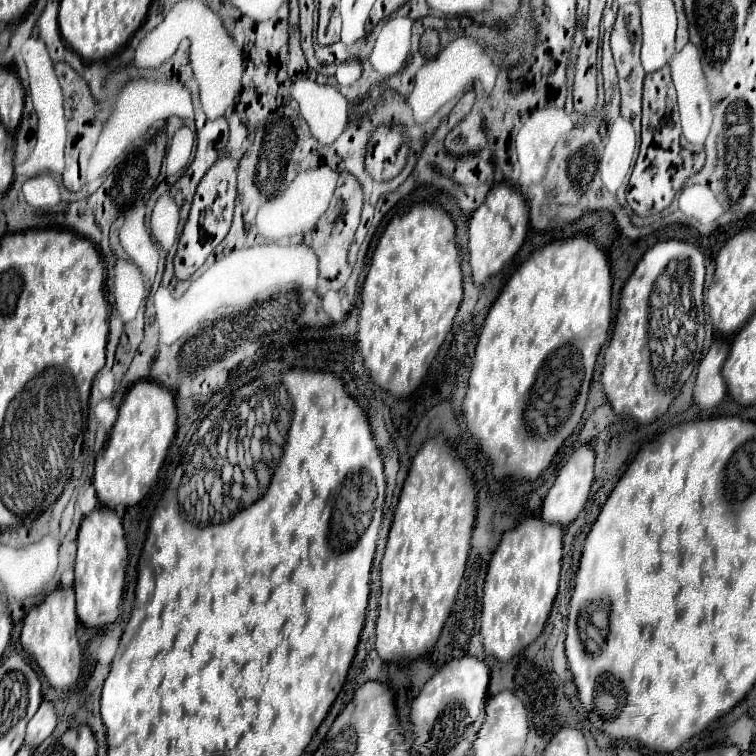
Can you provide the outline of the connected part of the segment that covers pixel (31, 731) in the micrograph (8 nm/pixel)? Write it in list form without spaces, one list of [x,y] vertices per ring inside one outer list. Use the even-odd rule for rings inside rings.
[[[43,700],[37,714],[27,724],[25,744],[31,748],[39,746],[55,730],[55,724],[57,724],[57,714],[55,714],[53,704],[49,700]]]

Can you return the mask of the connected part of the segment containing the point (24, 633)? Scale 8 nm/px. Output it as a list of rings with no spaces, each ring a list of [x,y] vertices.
[[[55,588],[45,600],[33,606],[23,618],[21,630],[21,644],[25,652],[29,652],[39,668],[43,670],[45,678],[53,688],[67,690],[71,684],[77,682],[81,672],[81,648],[77,642],[77,614],[75,614],[75,592],[73,588]]]

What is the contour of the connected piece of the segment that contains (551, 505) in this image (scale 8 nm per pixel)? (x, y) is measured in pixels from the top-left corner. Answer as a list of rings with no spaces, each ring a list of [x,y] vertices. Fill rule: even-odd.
[[[583,444],[579,446],[565,462],[565,466],[559,470],[553,486],[549,488],[545,500],[543,500],[543,510],[541,510],[541,518],[545,522],[551,524],[563,524],[569,526],[577,514],[583,510],[587,496],[589,496],[589,488],[593,482],[593,462],[595,462],[595,450],[591,444]]]

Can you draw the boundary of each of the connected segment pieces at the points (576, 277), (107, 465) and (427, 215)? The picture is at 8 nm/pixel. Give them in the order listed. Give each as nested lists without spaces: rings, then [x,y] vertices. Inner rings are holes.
[[[587,236],[557,238],[549,244],[533,250],[531,256],[515,270],[515,274],[503,286],[499,298],[493,302],[493,306],[485,318],[485,324],[481,328],[481,334],[479,334],[479,342],[477,342],[477,350],[475,350],[475,358],[473,358],[473,368],[471,368],[471,376],[469,376],[469,390],[467,390],[467,396],[463,402],[463,412],[465,412],[465,420],[467,420],[467,430],[479,440],[483,452],[489,454],[489,458],[495,466],[495,478],[515,476],[521,480],[535,480],[551,464],[559,446],[573,434],[575,426],[581,422],[585,402],[587,402],[589,384],[593,378],[595,360],[597,360],[601,346],[607,340],[607,332],[611,326],[611,286],[613,286],[613,278],[611,278],[609,260],[601,252],[601,248],[597,246],[595,240],[591,240]]]
[[[139,380],[131,386],[123,398],[109,440],[95,460],[93,486],[101,504],[109,508],[135,506],[149,492],[175,436],[175,420],[177,412],[171,390],[153,380]]]
[[[415,204],[405,216],[395,216],[373,252],[359,314],[365,368],[383,390],[405,398],[419,386],[451,330],[461,298],[461,256],[451,216],[437,204]]]

